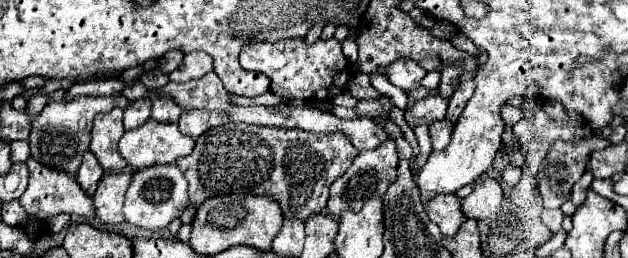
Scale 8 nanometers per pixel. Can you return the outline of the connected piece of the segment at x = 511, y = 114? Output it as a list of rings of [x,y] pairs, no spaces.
[[[504,105],[504,107],[502,107],[502,119],[505,124],[514,125],[522,119],[522,109],[518,109],[518,107],[510,107],[510,105]]]

